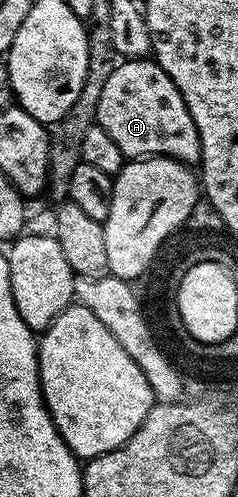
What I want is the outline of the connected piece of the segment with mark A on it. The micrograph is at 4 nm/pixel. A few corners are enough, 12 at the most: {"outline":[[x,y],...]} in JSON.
{"outline":[[116,63],[95,123],[127,158],[201,157],[173,78]]}

